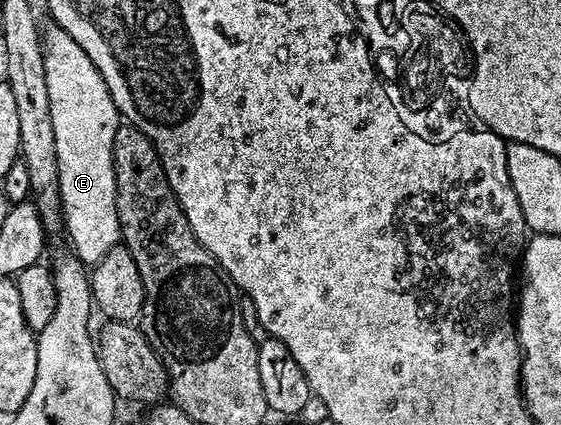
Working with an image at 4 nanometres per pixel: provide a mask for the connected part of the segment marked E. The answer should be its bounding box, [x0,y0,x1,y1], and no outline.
[40,20,122,264]

